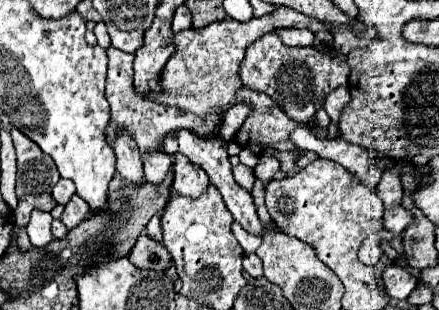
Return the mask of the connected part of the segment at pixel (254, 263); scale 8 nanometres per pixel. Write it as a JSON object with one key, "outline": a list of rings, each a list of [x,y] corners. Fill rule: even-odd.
{"outline":[[[247,254],[243,260],[243,268],[251,274],[251,276],[261,276],[261,260],[257,254]]]}

